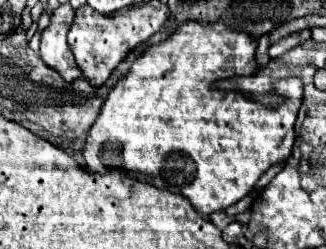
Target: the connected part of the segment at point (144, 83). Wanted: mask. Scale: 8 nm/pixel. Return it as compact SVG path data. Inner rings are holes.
M190 20L186 24L182 24L182 28L178 32L174 32L170 38L162 40L160 44L150 44L142 56L138 56L128 74L124 78L120 78L116 82L116 86L110 90L104 106L102 106L102 112L100 116L96 118L96 122L92 124L90 132L88 132L88 138L86 138L86 146L84 146L84 160L88 164L88 170L90 172L102 172L100 166L96 164L102 164L100 158L106 158L102 156L102 152L118 152L120 154L120 160L122 160L122 168L126 170L132 170L132 172L140 172L140 174L148 174L148 176L160 176L162 174L162 168L164 164L168 164L168 174L170 174L170 186L172 186L172 192L174 194L182 194L184 198L190 200L190 204L202 212L202 214L212 214L212 212L218 212L218 210L226 210L228 206L236 204L240 198L244 198L246 194L250 194L250 190L254 188L256 180L272 166L272 164L278 164L278 162L286 162L288 156L292 154L292 144L294 144L294 122L296 122L296 114L298 114L298 108L302 104L302 80L300 78L284 78L284 80L278 80L274 82L274 92L280 94L284 98L284 102L276 108L270 108L270 106L264 106L264 104L258 104L250 98L246 98L242 92L238 90L222 90L218 88L216 84L220 80L224 80L226 76L240 76L242 72L252 72L256 74L258 72L258 64L256 64L256 38L252 36L246 36L246 32L238 32L238 30L232 30L228 28L226 24L222 22L216 22L216 24L202 24L202 22L196 22L196 20Z

